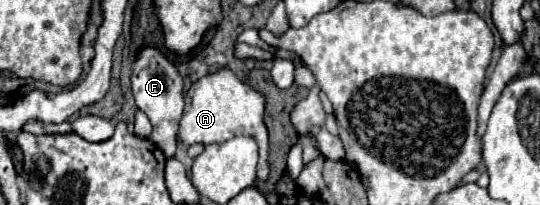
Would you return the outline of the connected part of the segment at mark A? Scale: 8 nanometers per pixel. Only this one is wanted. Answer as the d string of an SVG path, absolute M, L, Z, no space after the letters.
M220 67L214 73L208 73L194 81L186 93L186 107L180 119L178 137L182 143L224 143L234 135L250 135L256 139L260 147L258 161L258 179L268 181L270 165L268 165L268 131L264 125L264 95L240 81L232 69Z

